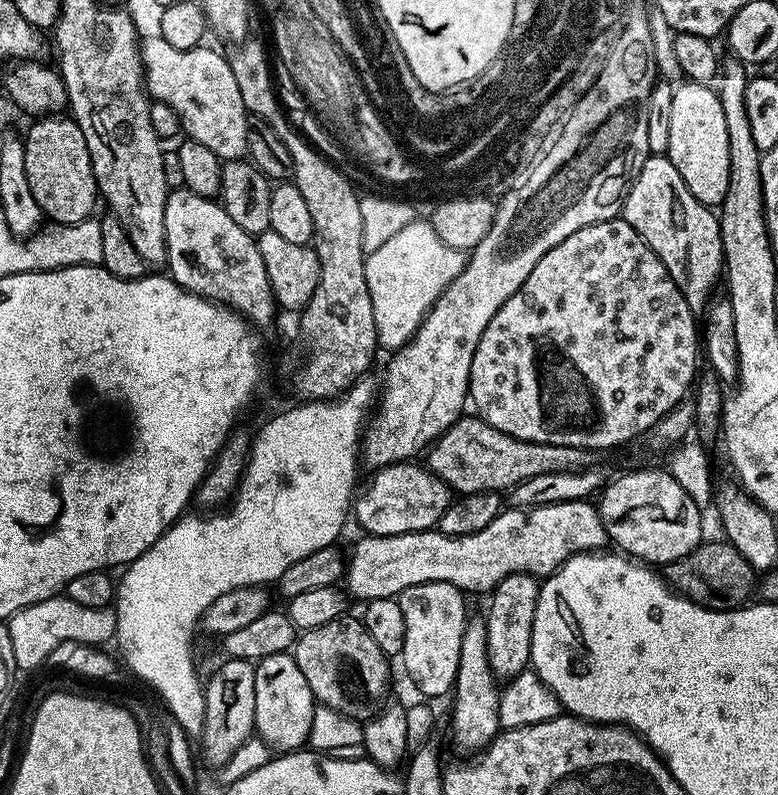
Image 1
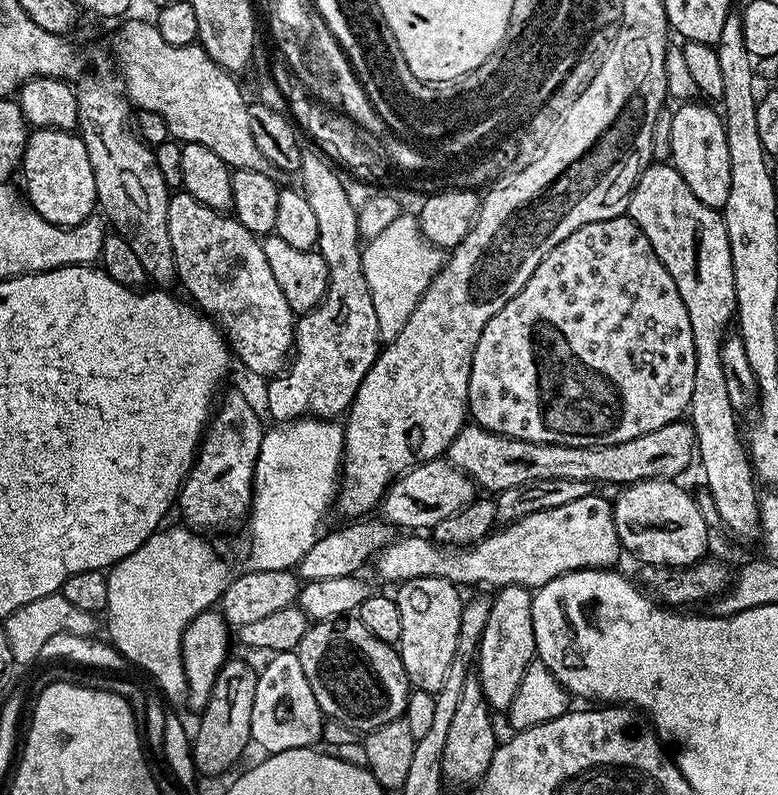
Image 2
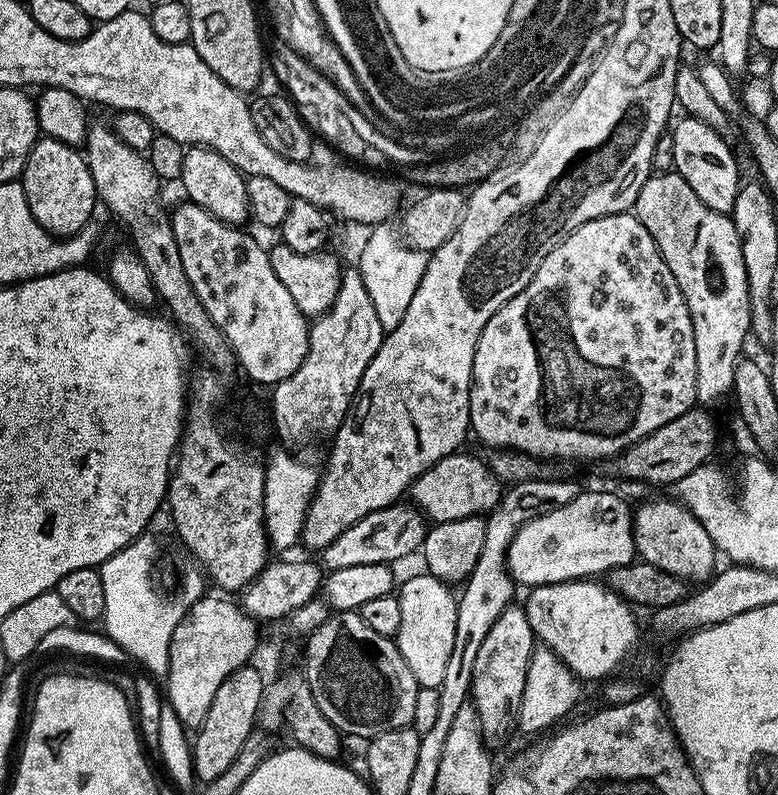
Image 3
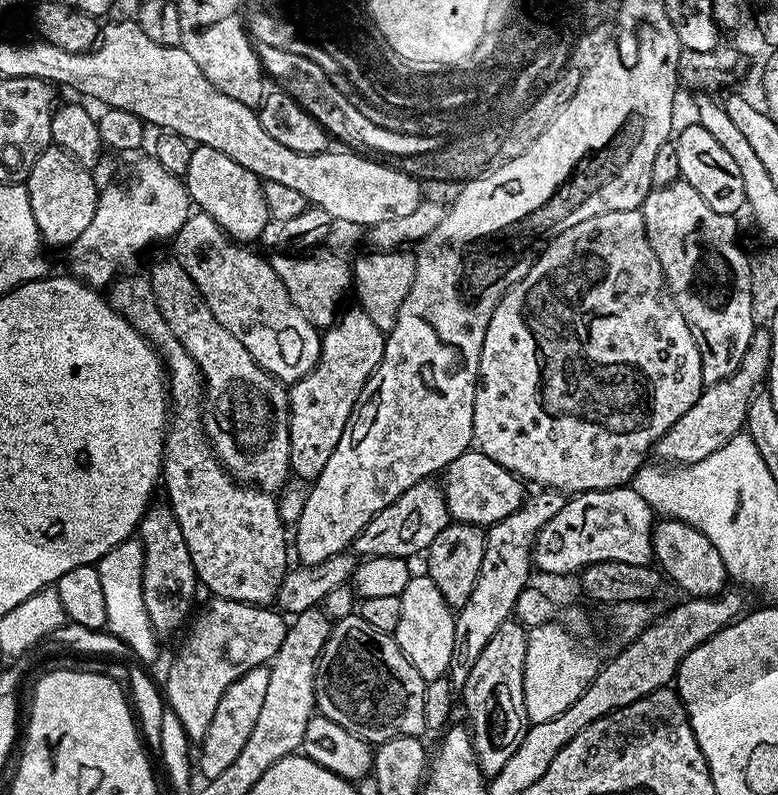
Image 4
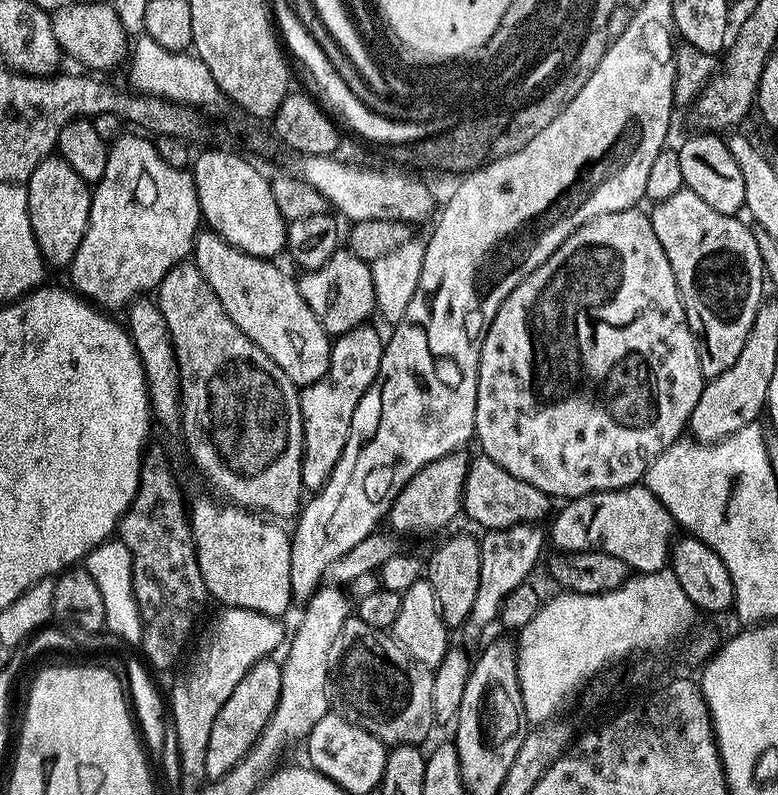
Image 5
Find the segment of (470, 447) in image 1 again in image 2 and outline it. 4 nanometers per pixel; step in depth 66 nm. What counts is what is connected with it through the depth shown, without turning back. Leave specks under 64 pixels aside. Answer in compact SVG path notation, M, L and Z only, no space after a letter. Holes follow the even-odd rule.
M683 419L672 424L662 426L658 430L650 430L650 434L642 434L638 438L630 438L630 442L618 442L601 448L590 446L562 446L561 444L535 444L518 438L503 436L481 428L475 422L465 423L464 429L450 442L446 453L448 463L458 470L465 472L485 493L499 494L510 490L510 486L522 486L526 482L534 482L542 478L571 478L574 482L586 482L590 485L620 484L627 486L636 484L639 480L676 480L687 470L693 467L696 451L696 431L691 423Z

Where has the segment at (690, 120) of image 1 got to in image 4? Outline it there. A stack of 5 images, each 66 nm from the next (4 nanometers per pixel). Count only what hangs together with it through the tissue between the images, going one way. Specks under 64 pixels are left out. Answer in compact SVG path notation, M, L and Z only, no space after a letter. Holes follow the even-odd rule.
M692 122L689 128L684 128L675 137L674 143L678 152L678 166L681 177L698 194L702 194L702 202L710 206L718 214L736 216L739 208L745 207L746 201L742 190L742 174L738 170L738 162L726 154L726 149L711 135L710 130L704 129L699 122Z

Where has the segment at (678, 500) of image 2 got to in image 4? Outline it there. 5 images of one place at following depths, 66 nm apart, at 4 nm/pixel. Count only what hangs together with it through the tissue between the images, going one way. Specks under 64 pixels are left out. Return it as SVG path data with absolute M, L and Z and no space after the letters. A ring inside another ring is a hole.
M664 518L653 527L652 555L659 571L667 579L669 576L689 597L717 596L725 591L727 584L724 583L729 583L730 577L722 562L722 554L714 550L714 542L710 542L706 534L694 530L694 526L684 524L681 520Z

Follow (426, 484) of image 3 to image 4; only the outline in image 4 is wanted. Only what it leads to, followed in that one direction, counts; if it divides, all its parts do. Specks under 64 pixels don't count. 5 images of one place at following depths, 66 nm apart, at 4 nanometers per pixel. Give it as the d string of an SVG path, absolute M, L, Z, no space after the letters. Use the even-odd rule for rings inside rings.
M469 450L454 458L442 473L442 487L449 517L458 524L477 526L491 526L514 514L526 495L525 481L479 450Z

